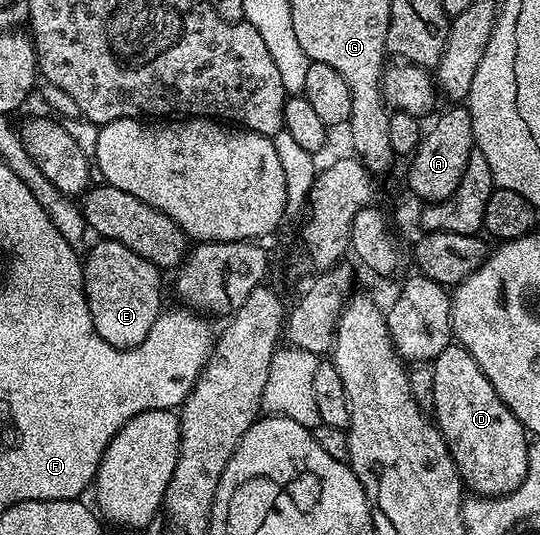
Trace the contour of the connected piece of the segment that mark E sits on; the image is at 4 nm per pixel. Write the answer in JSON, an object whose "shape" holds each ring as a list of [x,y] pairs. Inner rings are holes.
{"shape":[[[99,238],[98,244],[84,255],[82,264],[82,280],[86,290],[88,309],[92,313],[92,325],[96,325],[96,333],[121,351],[133,351],[148,337],[148,333],[154,327],[163,310],[162,304],[162,275],[163,272],[152,263],[133,252],[132,249],[120,241]]]}

